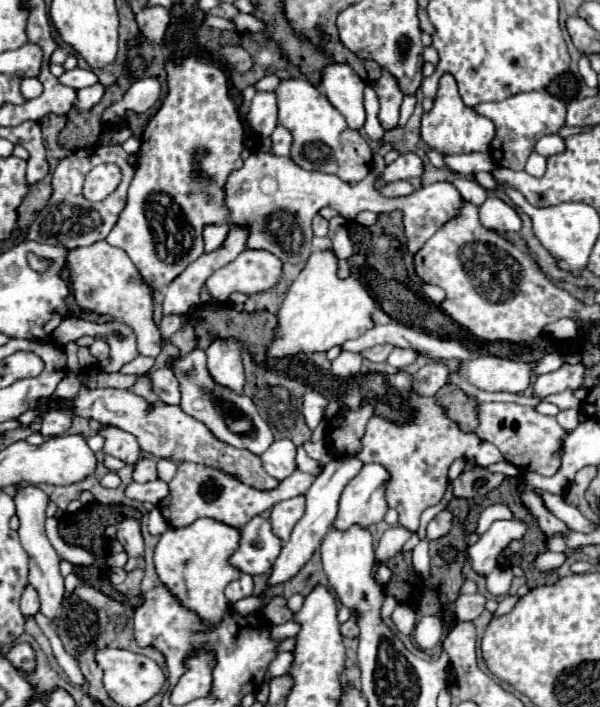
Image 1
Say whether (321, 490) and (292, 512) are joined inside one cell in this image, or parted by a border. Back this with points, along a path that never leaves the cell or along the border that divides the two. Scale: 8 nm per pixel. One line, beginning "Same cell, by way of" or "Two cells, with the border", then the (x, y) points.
Two cells, with the border (283, 544), (290, 540), (296, 523), (304, 516), (305, 496)

